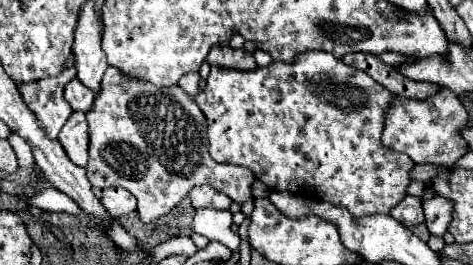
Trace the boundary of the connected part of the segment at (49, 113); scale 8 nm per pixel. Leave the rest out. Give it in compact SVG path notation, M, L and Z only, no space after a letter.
M73 56L69 58L69 66L55 78L43 78L39 82L19 84L19 92L27 106L33 110L41 126L47 130L49 138L57 138L59 130L71 116L71 106L63 98L63 88L67 82L75 78L77 70L73 66Z

